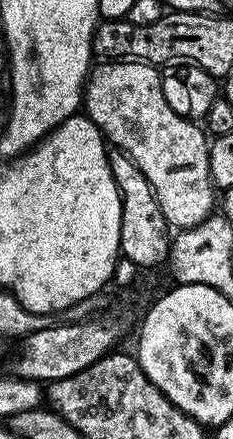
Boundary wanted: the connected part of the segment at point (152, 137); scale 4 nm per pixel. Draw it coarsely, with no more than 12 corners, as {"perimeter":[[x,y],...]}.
{"perimeter":[[102,61],[84,113],[156,185],[209,218],[207,132],[172,115],[157,66]]}

